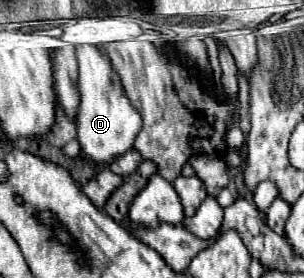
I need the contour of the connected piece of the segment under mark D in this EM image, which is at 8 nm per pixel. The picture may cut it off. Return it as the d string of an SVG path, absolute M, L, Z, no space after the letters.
M79 45L77 59L81 105L75 119L75 127L79 145L95 163L113 163L115 157L133 149L133 141L143 125L141 115L127 99L119 75L113 71L109 57L105 57L99 47Z

